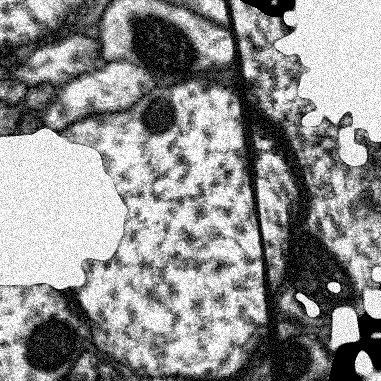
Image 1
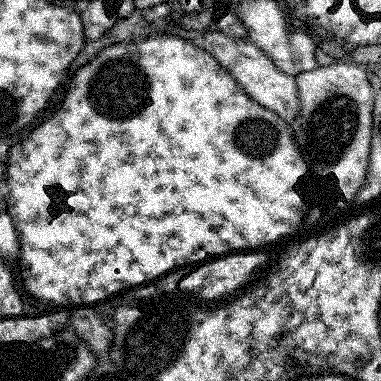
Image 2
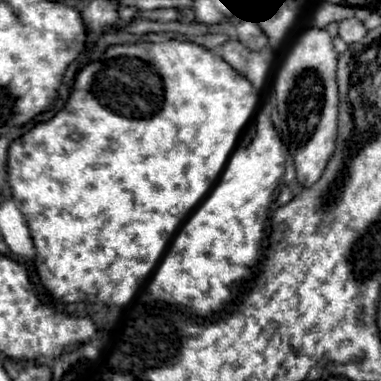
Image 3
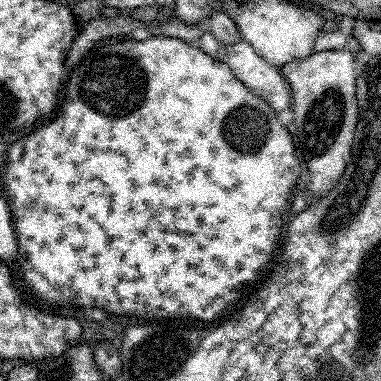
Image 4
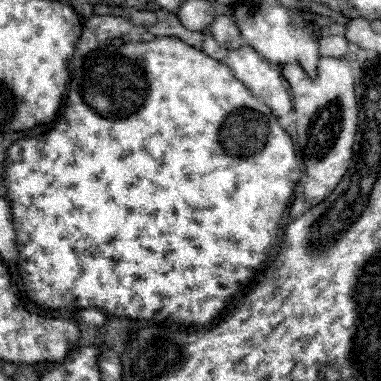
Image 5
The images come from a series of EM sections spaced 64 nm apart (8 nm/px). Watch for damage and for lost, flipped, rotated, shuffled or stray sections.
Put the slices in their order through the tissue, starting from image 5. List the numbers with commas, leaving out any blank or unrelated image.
5, 4, 3, 2, 1

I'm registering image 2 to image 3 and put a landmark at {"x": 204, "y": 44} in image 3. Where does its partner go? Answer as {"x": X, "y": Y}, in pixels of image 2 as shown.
{"x": 190, "y": 39}

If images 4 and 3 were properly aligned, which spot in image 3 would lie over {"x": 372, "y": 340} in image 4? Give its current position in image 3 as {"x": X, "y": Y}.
{"x": 364, "y": 335}

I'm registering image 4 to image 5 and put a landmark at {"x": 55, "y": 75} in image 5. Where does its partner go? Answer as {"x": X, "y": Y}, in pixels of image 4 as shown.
{"x": 54, "y": 76}

